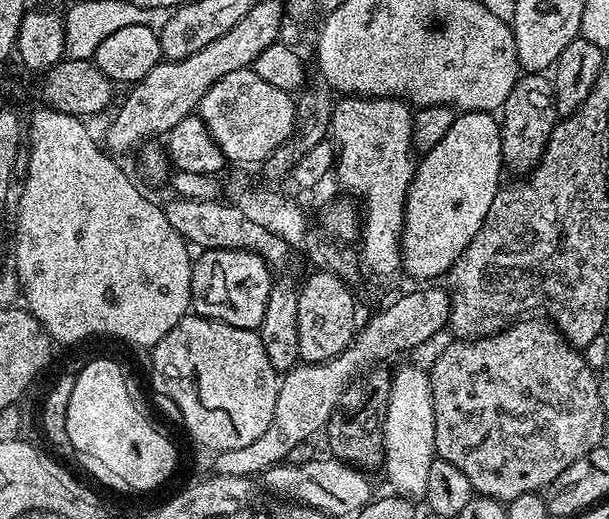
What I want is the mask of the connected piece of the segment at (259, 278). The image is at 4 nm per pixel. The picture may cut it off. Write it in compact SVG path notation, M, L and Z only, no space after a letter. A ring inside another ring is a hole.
M206 250L193 263L191 310L235 328L257 330L267 312L267 296L275 281L269 263L250 250Z

